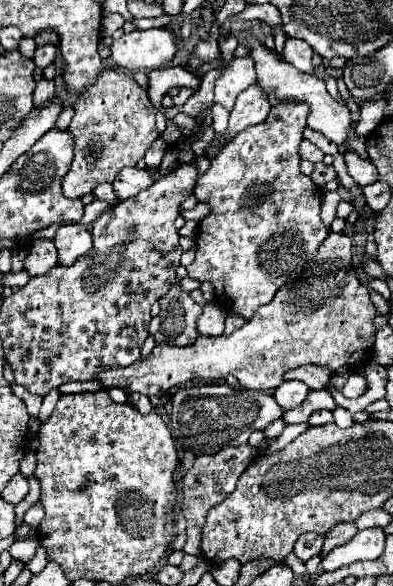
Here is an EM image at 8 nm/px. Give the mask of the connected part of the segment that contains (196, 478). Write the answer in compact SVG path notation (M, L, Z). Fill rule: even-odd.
M248 443L244 445L238 445L238 447L224 447L222 451L214 453L214 455L200 455L196 457L194 465L186 471L182 483L184 483L184 491L182 491L182 513L188 521L188 527L186 527L186 535L188 535L188 541L186 541L186 547L184 547L184 553L192 553L192 555L200 555L200 531L202 531L202 525L206 521L206 513L208 509L212 509L214 505L222 503L236 487L236 481L238 477L246 471L246 467L258 457L258 449L250 447Z

